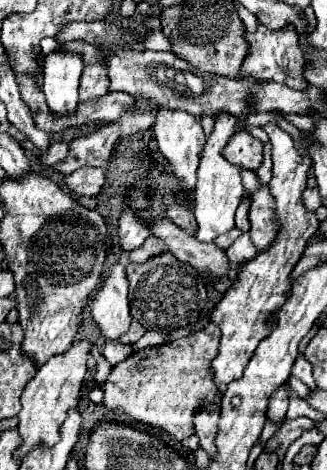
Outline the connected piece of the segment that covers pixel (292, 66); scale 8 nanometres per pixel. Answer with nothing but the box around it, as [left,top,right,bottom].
[241,25,307,89]

